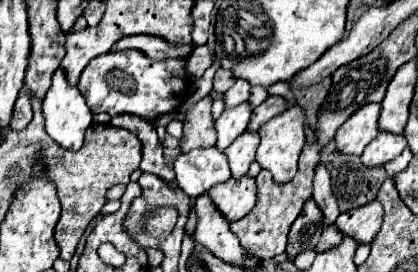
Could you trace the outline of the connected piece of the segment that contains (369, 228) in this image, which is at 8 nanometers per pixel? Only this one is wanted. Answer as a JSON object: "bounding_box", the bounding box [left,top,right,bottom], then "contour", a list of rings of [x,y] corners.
{"bounding_box":[335,201,383,245],"contour":[[[373,201],[369,205],[363,205],[363,209],[353,209],[353,213],[341,213],[335,221],[335,227],[355,239],[359,245],[363,243],[371,243],[375,239],[375,235],[379,233],[383,221],[383,213],[381,213],[381,203]]]}

